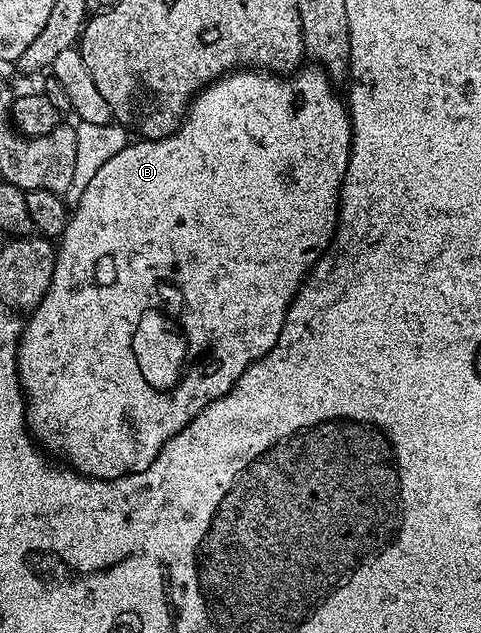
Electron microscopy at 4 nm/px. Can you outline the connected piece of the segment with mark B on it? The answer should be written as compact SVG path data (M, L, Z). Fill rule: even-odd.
M244 68L225 74L211 85L204 86L192 98L187 116L183 119L183 125L174 134L170 134L168 138L135 140L125 148L121 148L121 152L117 152L117 156L112 156L95 173L93 180L89 180L89 188L85 188L85 193L81 196L79 205L70 211L63 237L58 239L57 242L53 280L49 284L49 292L45 292L41 304L37 304L37 308L30 311L23 328L23 335L19 338L17 368L19 369L19 383L23 389L23 397L27 400L27 429L31 431L32 438L48 455L56 456L55 454L60 454L67 461L64 463L76 474L82 474L84 478L113 480L114 478L123 478L126 474L145 472L145 468L149 468L149 464L153 464L153 460L157 460L161 448L170 438L177 436L177 432L181 432L181 428L189 425L205 407L213 404L213 400L228 394L235 387L235 381L257 360L261 360L267 355L273 348L273 344L277 344L277 336L281 336L281 328L287 315L288 306L295 299L295 293L303 285L304 278L319 263L319 257L322 256L324 250L329 248L331 237L335 234L335 226L339 222L339 192L343 188L345 172L351 155L351 115L344 99L335 95L335 90L331 87L333 85L332 79L322 69L307 69L300 69L290 76L280 76L270 72L260 72L255 68Z

